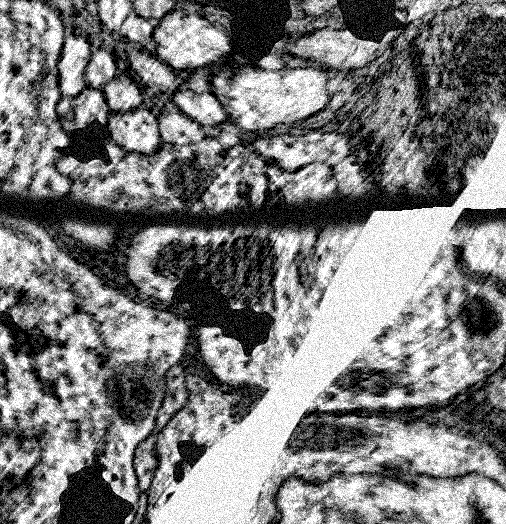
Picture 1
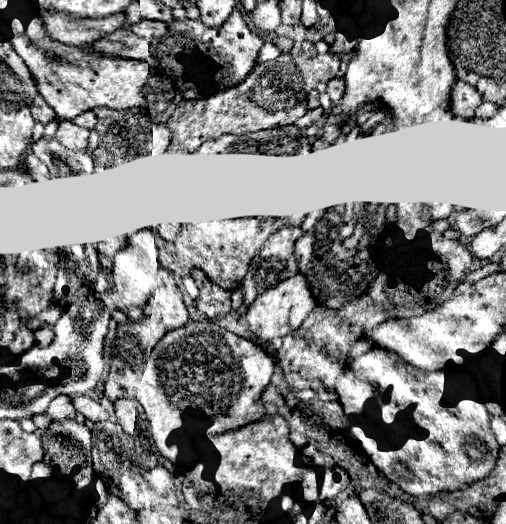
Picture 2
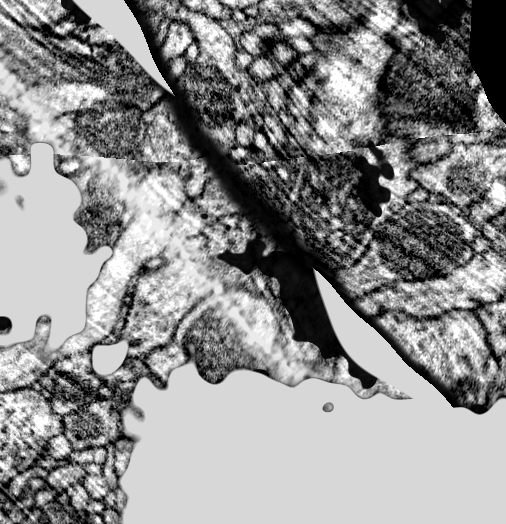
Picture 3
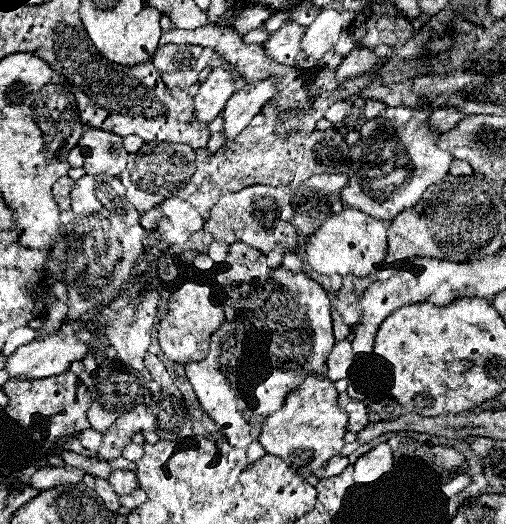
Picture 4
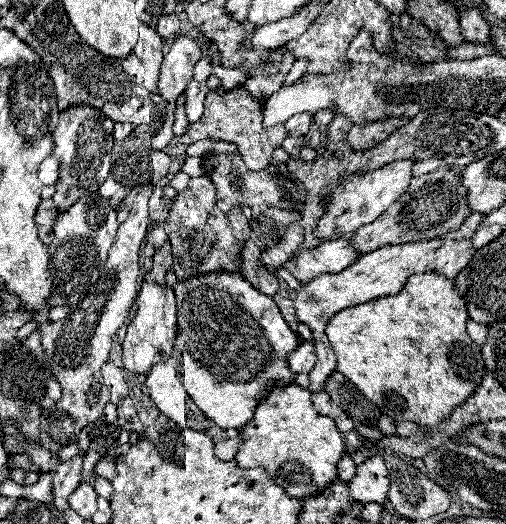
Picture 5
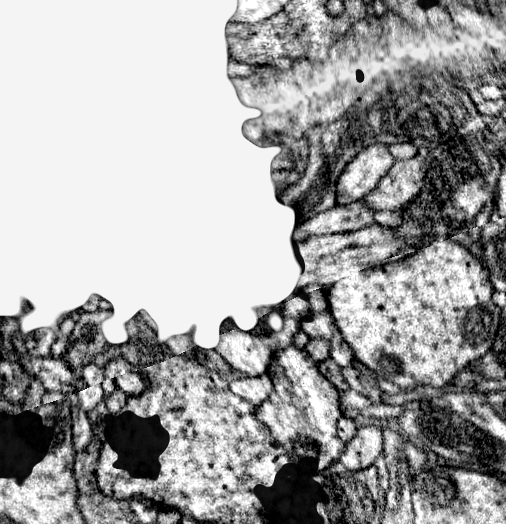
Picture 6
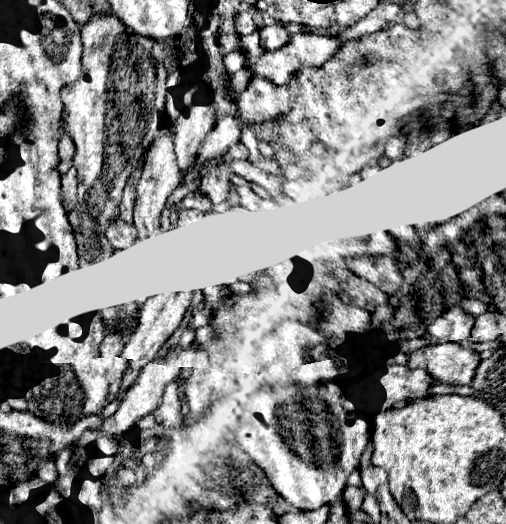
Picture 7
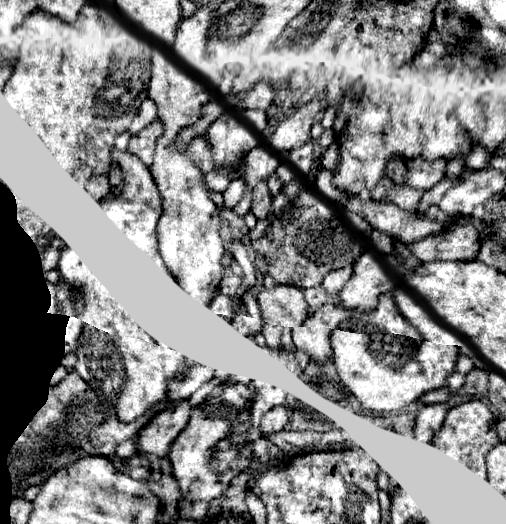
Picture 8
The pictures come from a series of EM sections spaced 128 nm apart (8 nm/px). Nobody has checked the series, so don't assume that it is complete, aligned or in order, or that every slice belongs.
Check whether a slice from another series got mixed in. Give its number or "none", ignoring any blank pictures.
1

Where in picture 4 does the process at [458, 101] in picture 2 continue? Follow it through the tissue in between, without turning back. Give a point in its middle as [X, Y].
[442, 120]

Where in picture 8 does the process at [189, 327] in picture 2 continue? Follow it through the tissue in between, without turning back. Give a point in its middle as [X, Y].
[391, 361]

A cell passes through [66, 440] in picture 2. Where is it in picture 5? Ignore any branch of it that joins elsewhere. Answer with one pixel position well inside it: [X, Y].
[68, 477]

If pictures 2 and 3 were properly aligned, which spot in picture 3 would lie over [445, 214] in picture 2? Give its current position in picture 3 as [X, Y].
[434, 174]

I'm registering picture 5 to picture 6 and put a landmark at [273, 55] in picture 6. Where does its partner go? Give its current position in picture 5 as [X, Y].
[312, 74]

